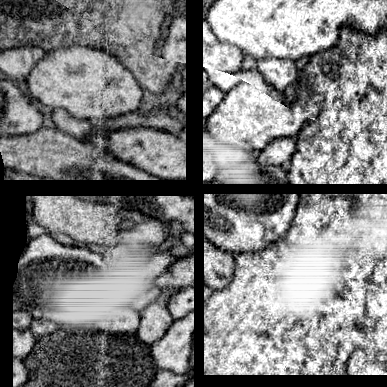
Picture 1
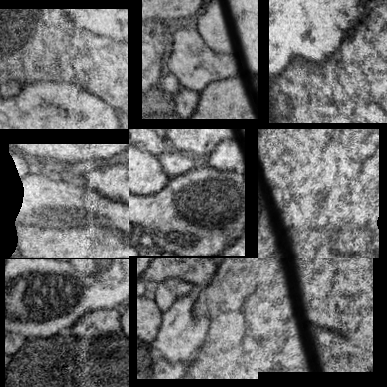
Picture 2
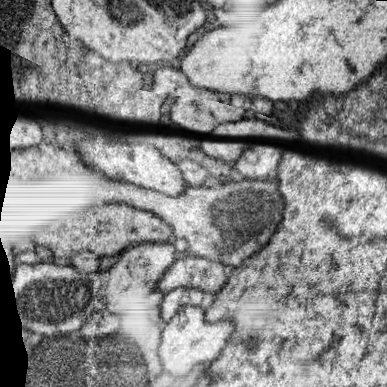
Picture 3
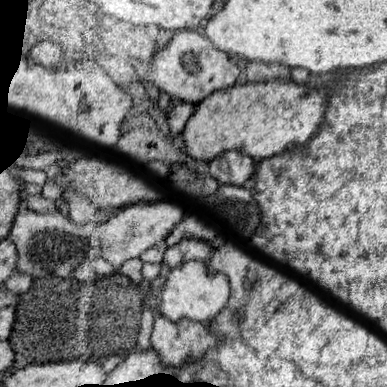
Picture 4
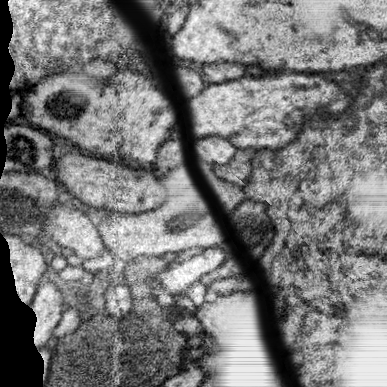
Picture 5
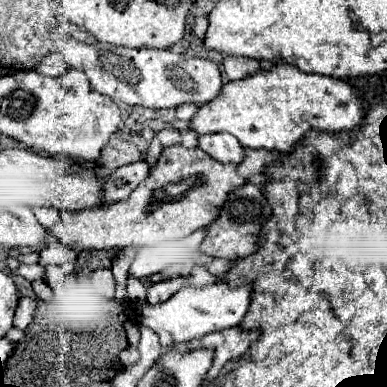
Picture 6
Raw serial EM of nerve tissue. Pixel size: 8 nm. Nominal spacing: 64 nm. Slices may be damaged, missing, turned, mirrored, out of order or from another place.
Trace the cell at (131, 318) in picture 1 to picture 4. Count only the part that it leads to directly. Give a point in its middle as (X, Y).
(92, 269)

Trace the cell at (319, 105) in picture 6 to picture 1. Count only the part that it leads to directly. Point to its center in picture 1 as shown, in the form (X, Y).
(252, 116)

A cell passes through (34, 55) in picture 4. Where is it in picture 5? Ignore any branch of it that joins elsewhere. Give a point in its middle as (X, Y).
(104, 69)

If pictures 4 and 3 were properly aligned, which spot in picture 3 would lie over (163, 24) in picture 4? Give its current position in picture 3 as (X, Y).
(142, 61)

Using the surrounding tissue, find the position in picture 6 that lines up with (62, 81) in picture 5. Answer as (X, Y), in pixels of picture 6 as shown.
(8, 79)

